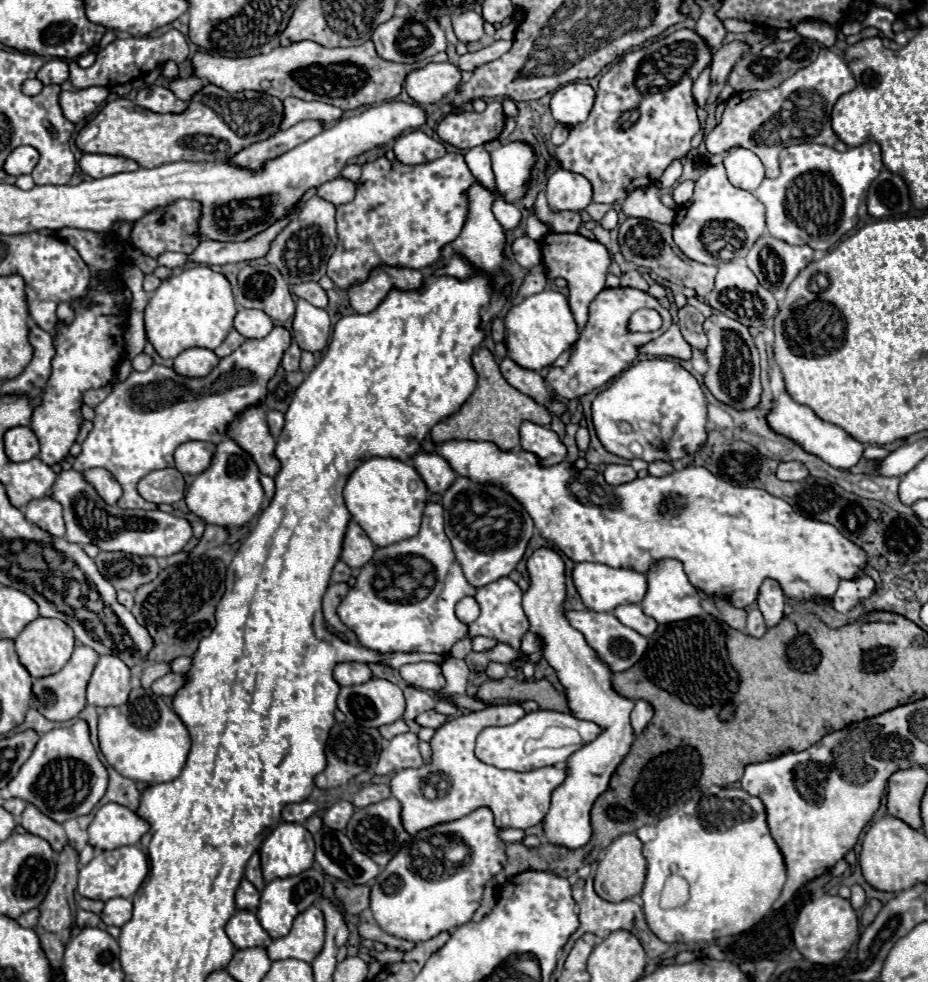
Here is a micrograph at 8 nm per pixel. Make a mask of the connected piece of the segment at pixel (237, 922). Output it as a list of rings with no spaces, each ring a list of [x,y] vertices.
[[[238,909],[226,925],[226,935],[236,949],[264,947],[266,941],[270,941],[270,935],[256,917],[256,909]]]

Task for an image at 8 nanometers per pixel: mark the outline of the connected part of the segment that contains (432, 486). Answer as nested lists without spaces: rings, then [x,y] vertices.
[[[420,451],[414,457],[414,469],[420,473],[432,493],[444,493],[456,479],[456,471],[438,453]]]

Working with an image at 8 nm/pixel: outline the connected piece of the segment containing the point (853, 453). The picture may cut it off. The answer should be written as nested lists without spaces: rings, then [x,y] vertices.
[[[786,391],[772,399],[772,409],[766,413],[766,421],[768,421],[768,427],[776,435],[782,435],[782,437],[792,439],[806,453],[820,457],[822,461],[826,461],[832,467],[850,469],[862,457],[862,451],[864,451],[864,445],[862,443],[858,443],[856,439],[852,439],[844,429],[840,429],[840,427],[836,427],[832,423],[824,423],[822,419],[818,419],[816,413],[810,407],[796,403]]]

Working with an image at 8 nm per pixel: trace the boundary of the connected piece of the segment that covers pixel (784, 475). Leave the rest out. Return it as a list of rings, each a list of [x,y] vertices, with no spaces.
[[[786,461],[778,465],[776,475],[782,481],[804,481],[810,475],[810,471],[800,461]]]

